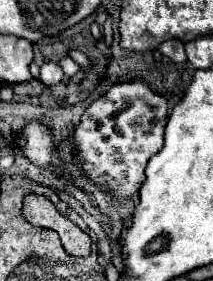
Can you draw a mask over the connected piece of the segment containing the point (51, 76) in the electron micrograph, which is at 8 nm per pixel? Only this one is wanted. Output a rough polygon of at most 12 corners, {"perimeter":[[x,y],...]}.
{"perimeter":[[48,61],[40,67],[46,87],[58,85],[64,77],[60,65]]}

